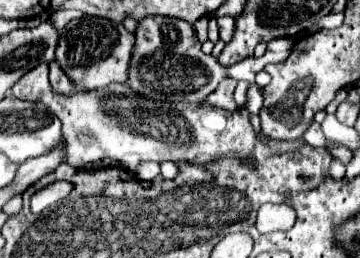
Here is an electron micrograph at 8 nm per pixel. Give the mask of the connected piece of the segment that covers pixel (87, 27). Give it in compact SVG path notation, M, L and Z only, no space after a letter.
M90 16L90 20L82 18L66 24L66 28L60 32L58 38L56 60L66 70L66 74L72 80L76 80L78 90L92 90L92 88L104 88L108 86L108 82L128 80L132 48L134 48L134 36L126 32L122 24Z

